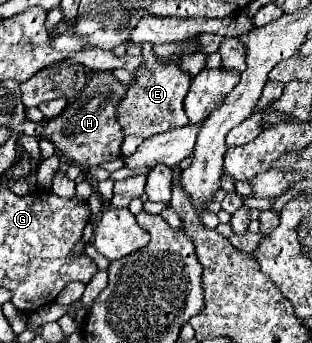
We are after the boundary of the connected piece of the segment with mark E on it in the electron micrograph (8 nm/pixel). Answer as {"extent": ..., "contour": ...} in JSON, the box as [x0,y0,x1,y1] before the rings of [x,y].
{"extent":[118,43,190,157],"contour":[[[142,43],[142,65],[132,71],[134,81],[126,85],[126,95],[118,103],[118,123],[124,131],[124,143],[120,147],[122,157],[132,155],[144,139],[150,139],[156,133],[164,133],[172,127],[184,127],[188,125],[188,117],[184,113],[184,97],[190,87],[190,75],[180,69],[180,61],[164,61],[154,53],[152,43]]]}

